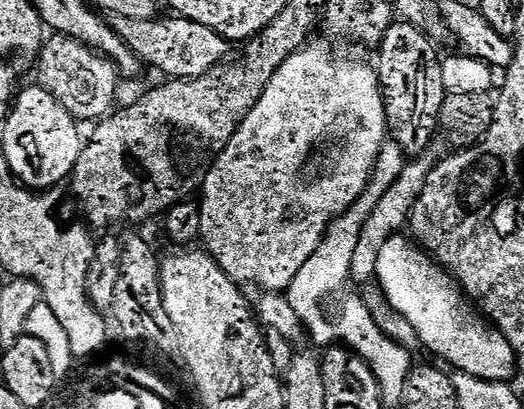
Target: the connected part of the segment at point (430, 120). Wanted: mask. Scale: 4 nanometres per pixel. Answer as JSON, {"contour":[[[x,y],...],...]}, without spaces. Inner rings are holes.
{"contour":[[[398,20],[378,46],[380,58],[376,69],[385,100],[387,131],[405,155],[412,158],[424,155],[433,145],[432,138],[440,126],[441,107],[448,95],[442,78],[442,60],[433,45],[430,36],[418,26]]]}

